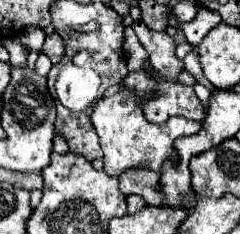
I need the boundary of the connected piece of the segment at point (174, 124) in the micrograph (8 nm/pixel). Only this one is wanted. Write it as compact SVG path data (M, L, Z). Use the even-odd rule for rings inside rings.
M144 70L128 72L120 82L120 86L122 90L118 94L98 100L92 110L92 124L100 136L100 144L104 150L104 170L110 172L110 176L120 176L126 168L132 166L160 172L164 160L174 156L172 142L180 136L190 136L198 132L198 128L202 128L202 122L184 116L172 116L164 124L148 122L142 112L142 104L158 96L158 88L156 80Z

